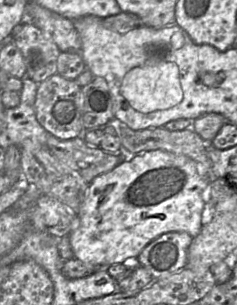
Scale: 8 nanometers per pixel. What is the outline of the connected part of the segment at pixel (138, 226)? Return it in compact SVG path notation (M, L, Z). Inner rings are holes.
M153 150L123 161L89 184L87 196L78 211L79 224L68 234L74 258L93 265L124 263L129 267L151 241L164 233L186 232L196 237L202 228L202 212L206 204L202 193L207 186L208 182L199 175L195 161L183 155Z

